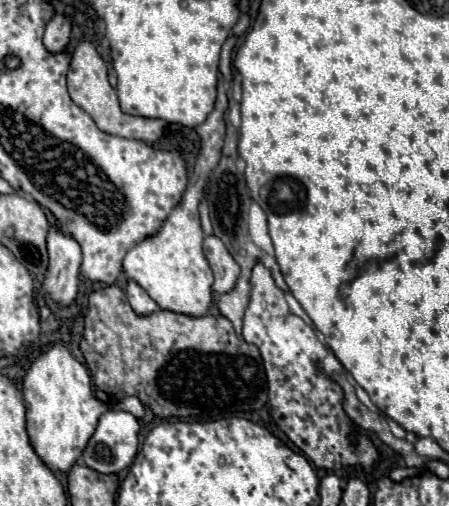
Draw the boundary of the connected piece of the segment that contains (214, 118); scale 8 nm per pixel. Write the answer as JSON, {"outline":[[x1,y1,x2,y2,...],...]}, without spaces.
{"outline":[[218,86,218,100,210,116,206,118,204,124,196,128,198,136,202,138,202,148,196,158,196,166,192,172,192,178,188,182,188,188,184,190,184,196,180,204,170,212,170,216,164,220,162,228,146,236,142,242,138,242,134,248,130,248,122,260,122,272,126,274,128,280,134,280,140,284,150,298,164,310,172,310,178,314,188,314,188,316,204,316,208,314,212,306,212,270,204,258,202,252,202,240,204,232,200,228,200,216,198,216,198,206,204,194,204,184,208,180,208,174,218,166,220,160,220,150,224,142,224,112,228,108,228,98,222,88]]}

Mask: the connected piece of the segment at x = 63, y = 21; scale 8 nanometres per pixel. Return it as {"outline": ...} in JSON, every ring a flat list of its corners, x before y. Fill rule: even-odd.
{"outline":[[54,16,48,24,46,24,46,32,44,32,44,46,48,52,62,52,66,48,66,44,70,42,70,26,72,20,66,16]]}

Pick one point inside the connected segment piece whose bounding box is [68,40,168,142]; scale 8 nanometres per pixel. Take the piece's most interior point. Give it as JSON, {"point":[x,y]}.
{"point":[88,86]}

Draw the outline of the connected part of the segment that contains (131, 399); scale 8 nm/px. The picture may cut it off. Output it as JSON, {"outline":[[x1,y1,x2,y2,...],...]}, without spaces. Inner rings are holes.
{"outline":[[126,396,126,398,124,398,116,408,122,408,122,410,126,410,126,412,134,414,136,418,142,418,142,416,144,416,144,412,146,412,144,404,140,404,140,400,138,400,136,396]]}

